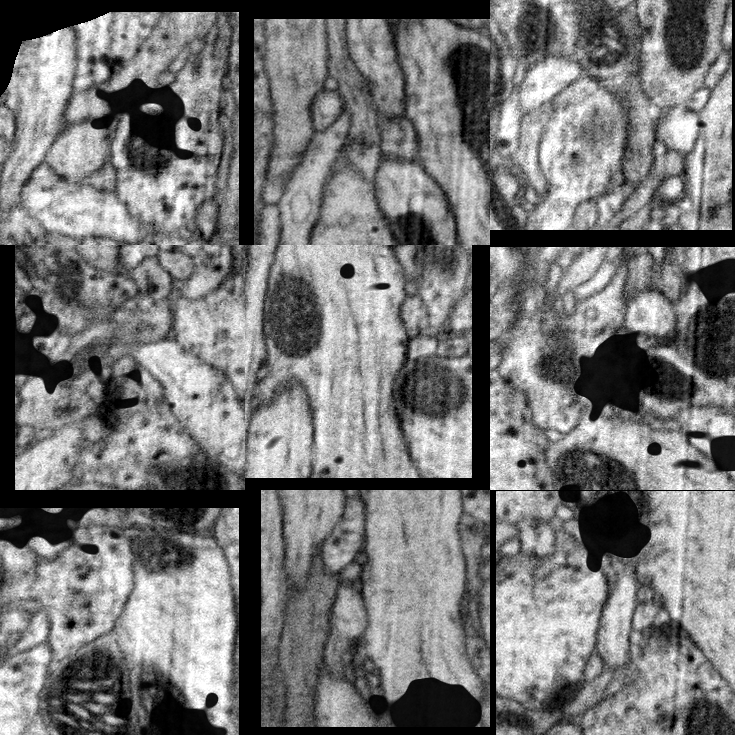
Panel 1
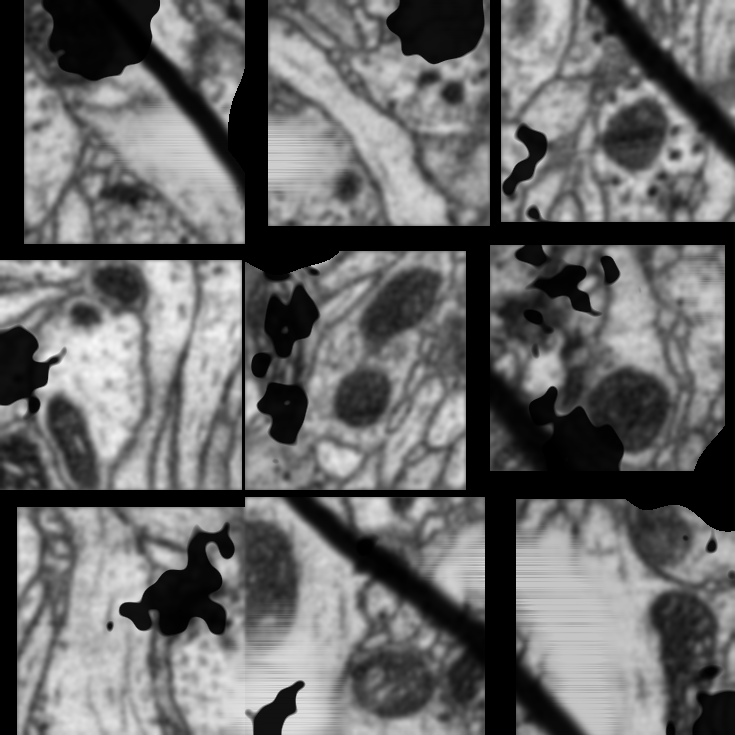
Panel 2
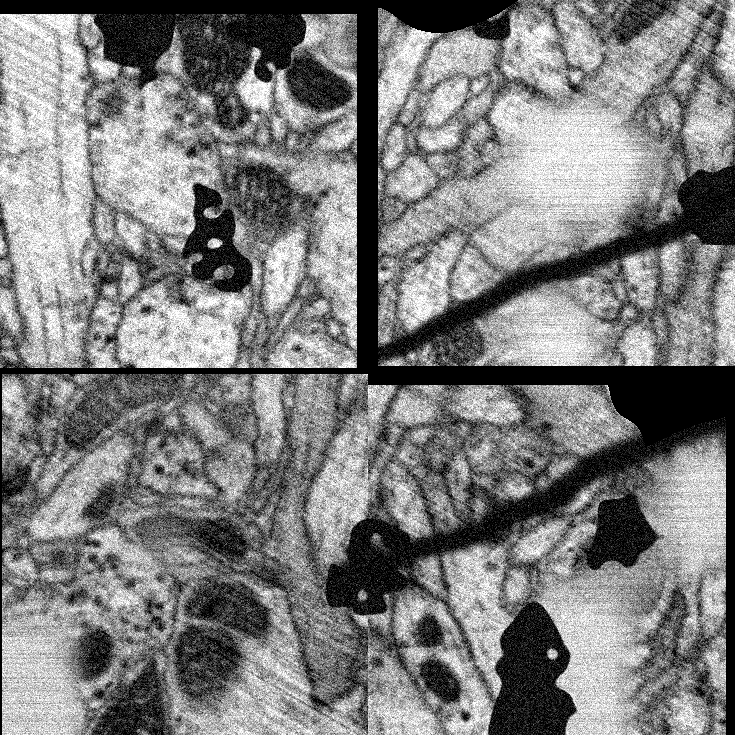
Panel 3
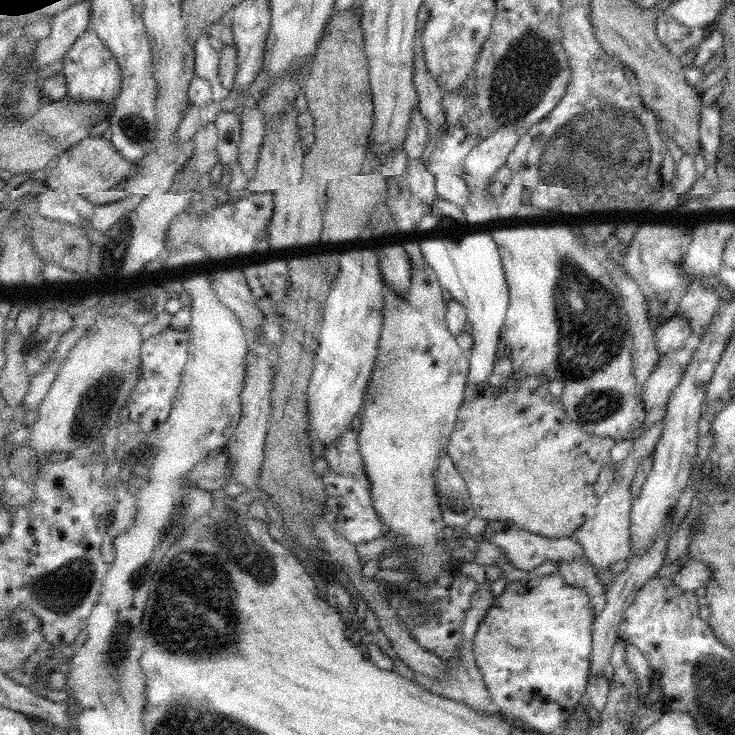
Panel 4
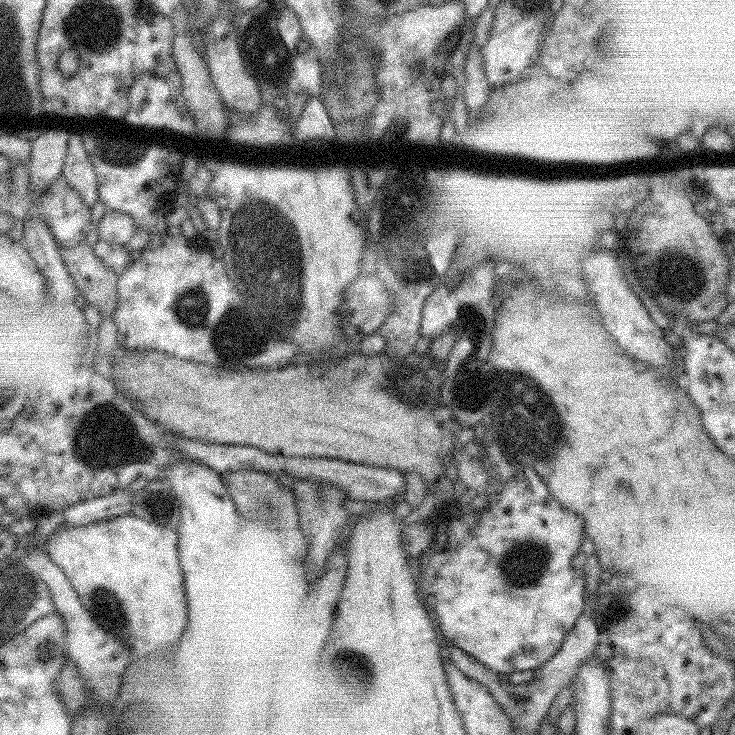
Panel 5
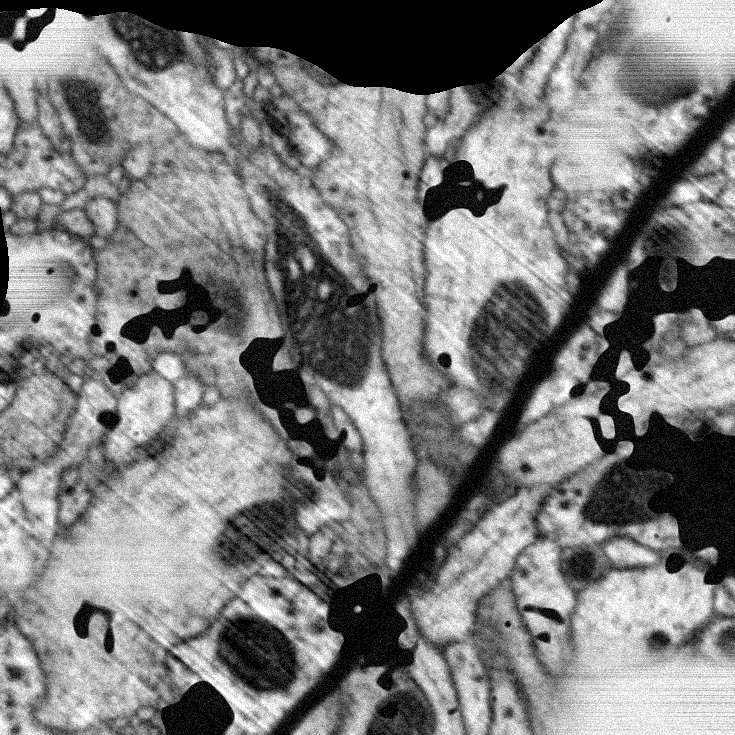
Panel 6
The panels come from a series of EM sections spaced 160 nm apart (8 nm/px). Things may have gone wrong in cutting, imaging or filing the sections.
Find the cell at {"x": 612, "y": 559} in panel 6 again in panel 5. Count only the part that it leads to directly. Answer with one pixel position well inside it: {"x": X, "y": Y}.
{"x": 87, "y": 513}

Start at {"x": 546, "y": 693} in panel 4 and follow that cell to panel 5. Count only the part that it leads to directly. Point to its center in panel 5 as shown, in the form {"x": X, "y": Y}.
{"x": 507, "y": 582}

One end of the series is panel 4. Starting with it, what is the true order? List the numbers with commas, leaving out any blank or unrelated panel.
4, 3, 1, 2, 5, 6

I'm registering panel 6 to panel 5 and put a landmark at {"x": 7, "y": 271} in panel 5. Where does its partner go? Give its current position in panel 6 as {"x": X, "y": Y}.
{"x": 722, "y": 332}

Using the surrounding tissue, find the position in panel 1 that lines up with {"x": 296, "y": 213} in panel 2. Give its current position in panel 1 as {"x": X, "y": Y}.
{"x": 104, "y": 464}

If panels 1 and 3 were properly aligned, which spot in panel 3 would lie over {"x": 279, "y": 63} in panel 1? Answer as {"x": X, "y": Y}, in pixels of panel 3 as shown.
{"x": 689, "y": 130}

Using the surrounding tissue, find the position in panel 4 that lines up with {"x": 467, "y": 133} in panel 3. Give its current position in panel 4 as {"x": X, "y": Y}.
{"x": 39, "y": 66}

